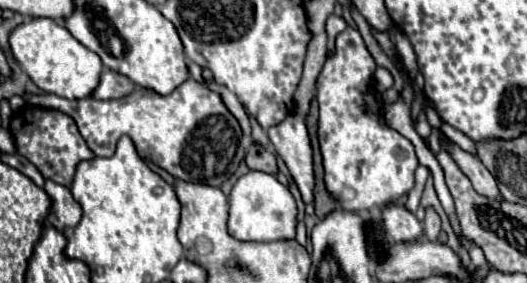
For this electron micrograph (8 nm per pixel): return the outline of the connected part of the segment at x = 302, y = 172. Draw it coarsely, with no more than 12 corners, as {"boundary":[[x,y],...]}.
{"boundary":[[304,116],[268,128],[268,138],[314,202],[314,160]]}

